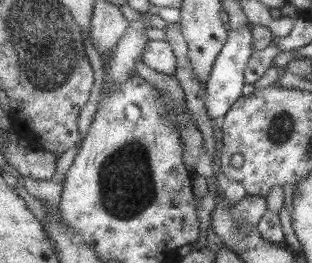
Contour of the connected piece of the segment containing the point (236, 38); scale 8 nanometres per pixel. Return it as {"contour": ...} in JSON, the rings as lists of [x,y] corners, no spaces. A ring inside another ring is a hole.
{"contour":[[[250,23],[238,27],[238,29],[230,29],[227,31],[227,38],[225,44],[218,52],[214,64],[212,64],[212,70],[210,70],[210,76],[206,78],[206,85],[204,91],[204,102],[206,113],[209,119],[216,119],[216,117],[222,117],[226,115],[231,105],[241,96],[240,89],[244,85],[244,79],[242,78],[242,71],[246,65],[246,61],[250,57],[253,49],[255,49],[254,38],[252,37],[252,26]]]}

